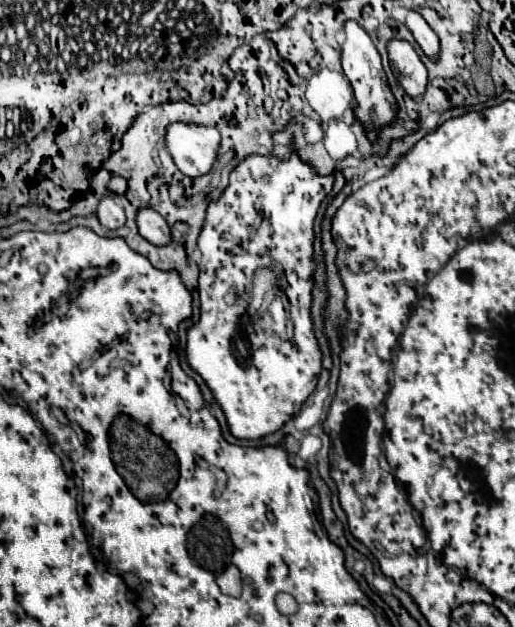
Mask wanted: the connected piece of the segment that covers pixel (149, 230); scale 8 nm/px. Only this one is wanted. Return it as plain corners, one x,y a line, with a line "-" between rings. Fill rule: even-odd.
141,209
137,217
139,233
153,245
169,245
171,243
171,229
165,229
165,219
155,213
153,209

